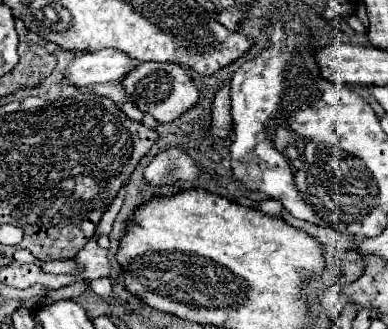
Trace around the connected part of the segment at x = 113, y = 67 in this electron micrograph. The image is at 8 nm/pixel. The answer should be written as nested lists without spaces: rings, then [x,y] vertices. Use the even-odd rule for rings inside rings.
[[[98,50],[94,54],[86,52],[74,58],[74,62],[64,70],[62,80],[72,86],[90,86],[90,84],[106,84],[120,82],[122,74],[136,66],[134,58],[126,58],[126,54],[118,54],[118,50]]]

